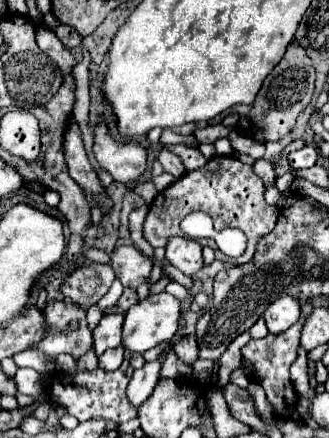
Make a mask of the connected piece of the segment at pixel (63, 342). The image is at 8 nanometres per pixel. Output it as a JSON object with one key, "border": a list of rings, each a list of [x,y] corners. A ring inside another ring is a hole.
{"border":[[[69,300],[47,302],[47,306],[43,310],[47,334],[41,342],[31,346],[31,350],[43,352],[49,360],[55,360],[63,352],[71,354],[73,358],[81,358],[93,346],[93,336],[87,326],[85,316],[87,316],[87,310],[79,304],[69,302]],[[73,318],[79,320],[79,328],[67,330],[69,322]]]}

